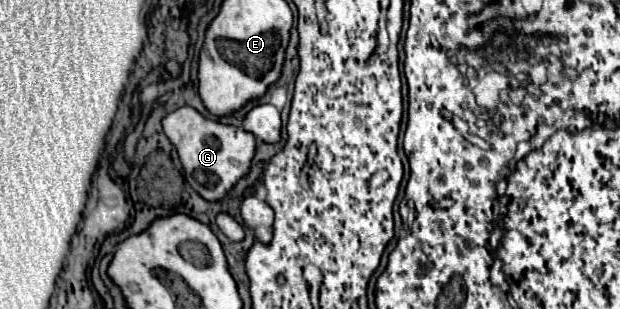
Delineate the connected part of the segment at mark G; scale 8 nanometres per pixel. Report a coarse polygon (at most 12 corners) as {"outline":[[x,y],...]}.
{"outline":[[190,106],[162,126],[186,182],[224,200],[250,172],[256,138]]}

